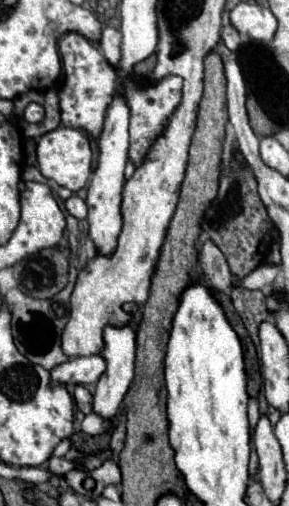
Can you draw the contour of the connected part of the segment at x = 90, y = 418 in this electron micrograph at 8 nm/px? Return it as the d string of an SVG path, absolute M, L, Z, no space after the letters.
M96 412L86 414L86 418L82 420L82 432L92 434L92 436L94 434L104 434L108 428L110 428L110 420L100 418L100 414L96 414Z

